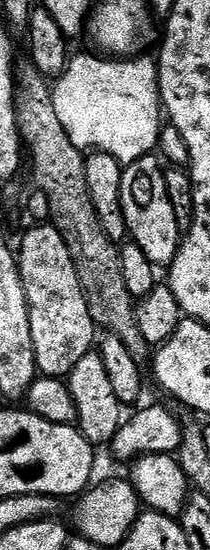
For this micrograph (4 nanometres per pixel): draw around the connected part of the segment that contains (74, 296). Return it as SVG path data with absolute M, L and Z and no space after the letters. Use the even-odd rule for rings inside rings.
M39 223L23 237L23 250L18 250L19 270L25 287L25 295L29 303L29 323L33 327L33 347L35 348L35 367L42 376L66 378L67 374L77 367L80 359L92 352L96 344L97 326L89 315L87 300L83 294L81 283L77 279L77 271L73 267L73 259L65 247L65 239L50 223Z

